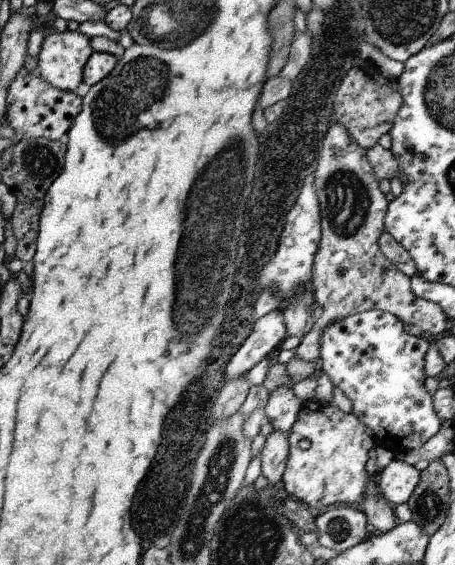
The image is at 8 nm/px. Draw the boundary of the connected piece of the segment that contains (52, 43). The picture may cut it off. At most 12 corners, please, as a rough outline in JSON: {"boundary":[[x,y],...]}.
{"boundary":[[83,29],[49,31],[37,72],[58,90],[75,92],[93,57]]}

